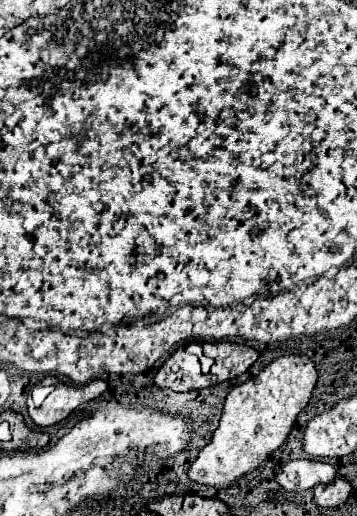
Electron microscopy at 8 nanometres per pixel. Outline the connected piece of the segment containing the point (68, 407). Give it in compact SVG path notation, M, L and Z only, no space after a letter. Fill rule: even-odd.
M92 380L92 382L88 382L88 386L70 386L64 382L56 382L54 392L48 394L48 398L42 402L40 408L36 408L29 392L26 402L28 414L34 420L34 424L38 424L38 426L52 426L56 420L62 422L64 418L68 418L80 404L98 398L106 388L108 388L106 380ZM42 408L48 414L38 414L38 410L42 410Z

